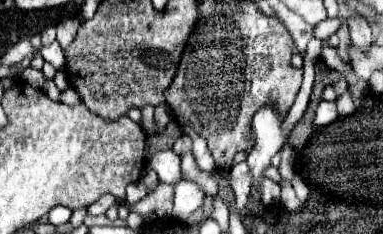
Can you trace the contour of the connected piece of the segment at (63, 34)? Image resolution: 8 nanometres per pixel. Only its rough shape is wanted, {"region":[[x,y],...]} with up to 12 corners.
{"region":[[69,18],[56,25],[61,49],[71,45],[81,23]]}

